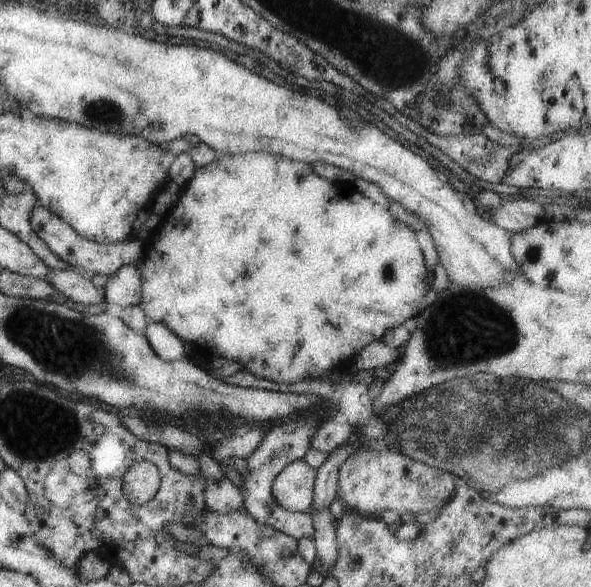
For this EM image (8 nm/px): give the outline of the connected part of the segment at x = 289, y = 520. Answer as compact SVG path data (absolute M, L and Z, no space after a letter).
M311 412L302 413L296 419L280 424L272 424L264 429L264 435L258 446L246 458L246 465L241 473L241 484L236 485L242 495L242 509L258 523L273 527L294 539L313 535L312 520L306 512L289 512L281 508L272 499L271 485L280 470L293 461L300 460L309 447L309 441L316 431L316 423L310 418Z

